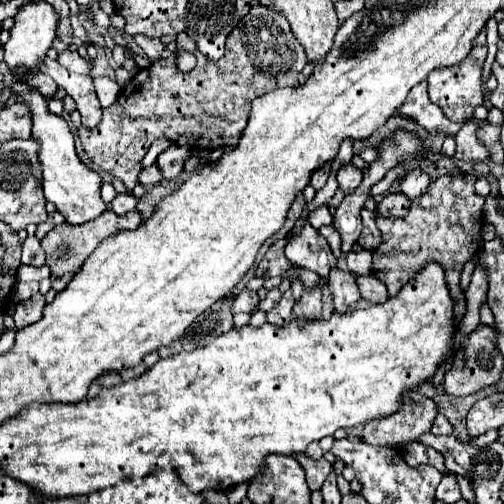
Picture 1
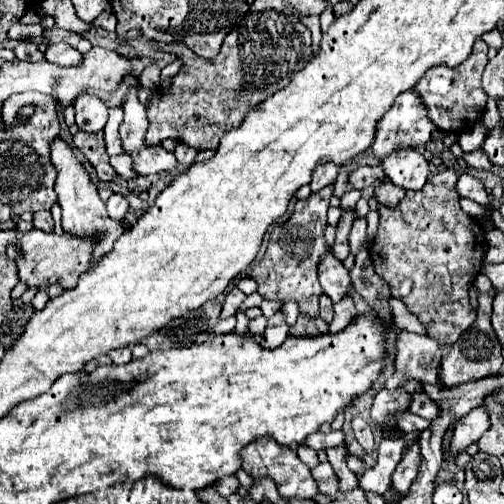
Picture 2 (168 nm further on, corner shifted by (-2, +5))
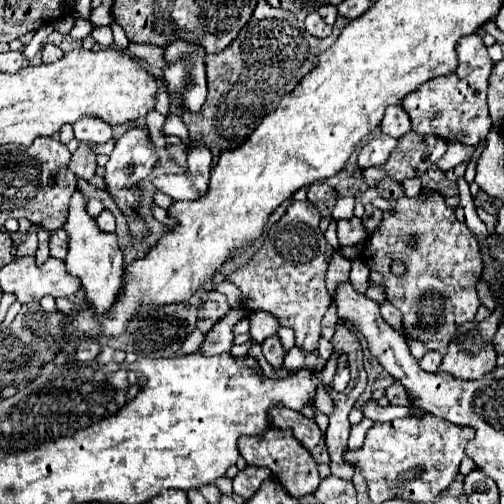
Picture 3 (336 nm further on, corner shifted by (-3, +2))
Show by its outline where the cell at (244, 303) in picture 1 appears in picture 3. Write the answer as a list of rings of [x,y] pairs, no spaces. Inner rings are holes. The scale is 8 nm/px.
[[[211,292],[203,304],[203,308],[199,310],[199,322],[197,328],[207,332],[211,330],[227,312],[231,310],[231,306],[227,304],[227,296],[221,292]]]

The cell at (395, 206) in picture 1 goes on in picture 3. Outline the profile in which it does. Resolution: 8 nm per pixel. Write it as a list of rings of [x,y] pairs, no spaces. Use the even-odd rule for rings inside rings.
[[[381,180],[381,182],[377,184],[377,192],[379,192],[379,196],[385,198],[385,200],[397,200],[397,198],[405,196],[403,186],[401,186],[399,182],[395,182],[395,180]]]

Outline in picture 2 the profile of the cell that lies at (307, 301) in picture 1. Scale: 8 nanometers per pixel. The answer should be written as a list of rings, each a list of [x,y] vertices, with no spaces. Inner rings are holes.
[[[300,315],[296,325],[290,327],[290,335],[292,337],[318,337],[322,333],[328,333],[328,325],[320,317],[310,319],[310,317]]]

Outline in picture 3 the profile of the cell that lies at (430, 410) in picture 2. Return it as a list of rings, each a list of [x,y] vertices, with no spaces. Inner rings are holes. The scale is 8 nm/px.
[[[395,382],[393,386],[387,388],[387,398],[389,398],[389,402],[395,404],[395,406],[407,406],[407,408],[413,406],[413,400],[411,400],[409,392],[407,392],[399,382]]]

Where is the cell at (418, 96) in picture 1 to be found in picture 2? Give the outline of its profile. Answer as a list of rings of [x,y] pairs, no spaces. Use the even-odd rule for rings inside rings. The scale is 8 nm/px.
[[[410,89],[406,93],[402,93],[400,97],[396,97],[394,105],[386,111],[386,115],[380,119],[377,125],[377,131],[374,143],[372,144],[373,155],[375,159],[381,161],[398,148],[398,145],[410,145],[410,147],[420,147],[428,141],[438,141],[442,137],[442,133],[434,127],[434,123],[428,119],[426,115],[426,107],[422,105],[422,101],[418,99],[418,95]]]

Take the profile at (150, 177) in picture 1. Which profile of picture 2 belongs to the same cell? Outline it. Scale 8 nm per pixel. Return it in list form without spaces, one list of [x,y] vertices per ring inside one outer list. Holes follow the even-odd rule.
[[[114,155],[114,157],[110,157],[108,161],[110,161],[110,165],[114,165],[114,171],[116,171],[120,177],[124,177],[124,179],[136,177],[136,173],[134,173],[134,169],[132,169],[132,165],[130,165],[130,155]]]

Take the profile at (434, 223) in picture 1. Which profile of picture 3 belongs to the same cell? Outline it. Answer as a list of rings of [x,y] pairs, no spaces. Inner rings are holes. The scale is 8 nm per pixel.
[[[423,188],[423,196],[425,200],[419,200],[419,196],[415,198],[403,196],[395,200],[393,212],[383,212],[383,222],[365,240],[363,262],[371,268],[371,282],[383,284],[387,288],[387,300],[401,310],[407,336],[421,340],[427,346],[427,350],[445,352],[455,330],[463,322],[475,320],[479,308],[479,296],[475,292],[475,284],[481,278],[483,262],[481,262],[481,248],[477,236],[467,228],[467,224],[455,218],[455,210],[445,204],[445,196],[429,188]],[[395,260],[407,266],[407,272],[403,276],[395,276],[391,272],[391,264]]]

